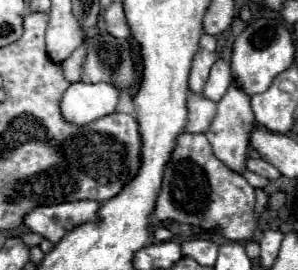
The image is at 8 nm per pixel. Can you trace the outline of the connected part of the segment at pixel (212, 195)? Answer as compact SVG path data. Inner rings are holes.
M183 133L177 139L177 147L165 169L163 187L157 199L153 217L159 223L177 221L193 225L203 231L213 231L227 241L245 243L253 239L257 229L255 217L255 189L229 167L225 167L211 151L205 135Z

